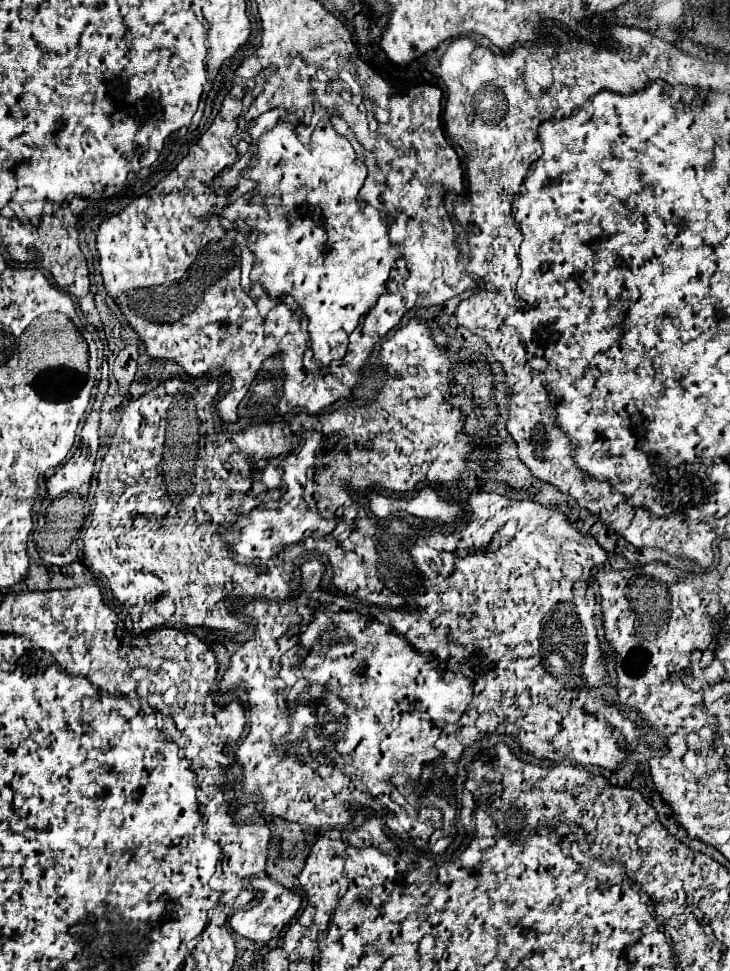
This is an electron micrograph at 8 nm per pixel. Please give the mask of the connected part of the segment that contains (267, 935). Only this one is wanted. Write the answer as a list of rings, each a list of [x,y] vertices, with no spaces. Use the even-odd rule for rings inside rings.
[[[254,878],[254,888],[264,890],[264,898],[256,908],[238,912],[230,918],[230,928],[252,942],[264,942],[280,934],[300,908],[300,896],[286,890],[270,878]]]

